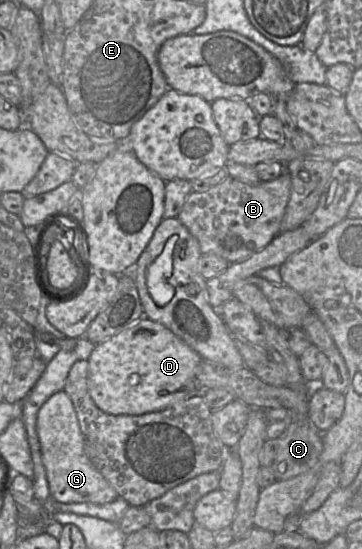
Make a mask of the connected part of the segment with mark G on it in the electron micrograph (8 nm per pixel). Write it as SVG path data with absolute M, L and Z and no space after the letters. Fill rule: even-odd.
M64 390L50 396L39 409L37 434L52 500L59 503L107 504L120 497L88 458L74 405Z

